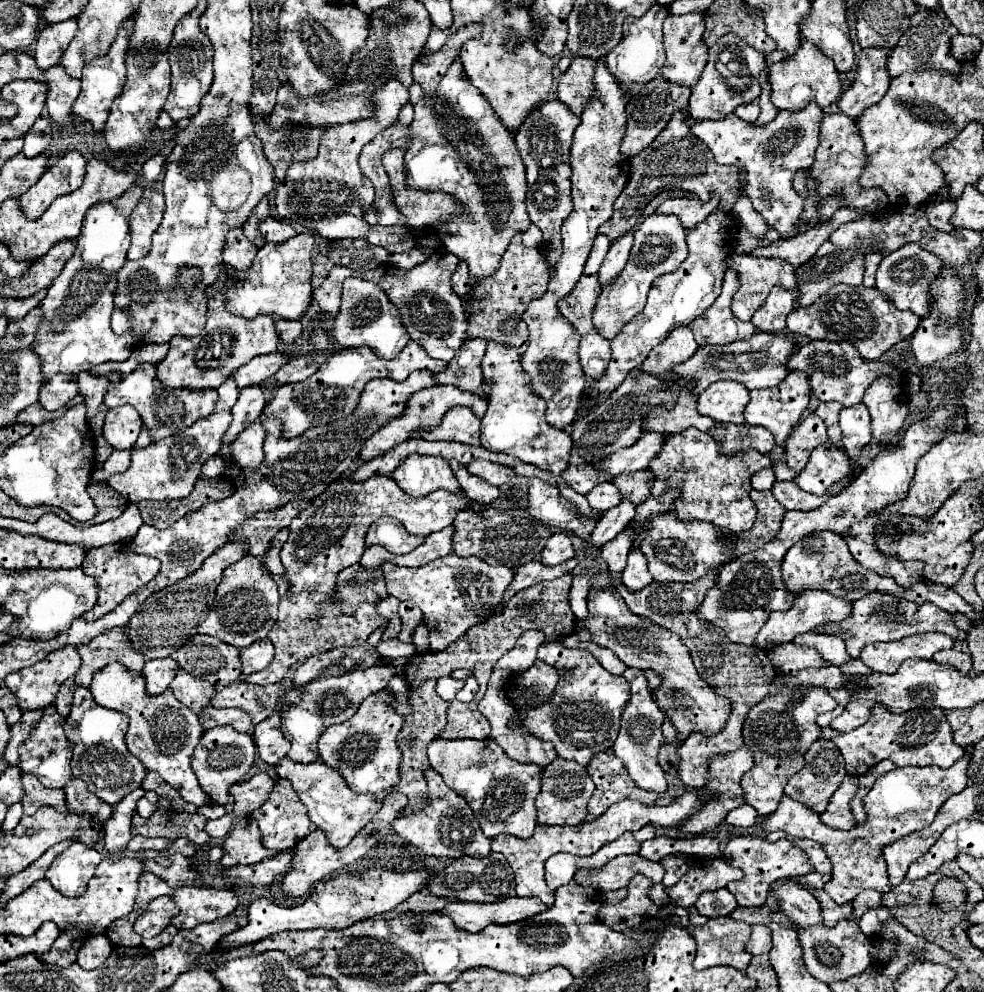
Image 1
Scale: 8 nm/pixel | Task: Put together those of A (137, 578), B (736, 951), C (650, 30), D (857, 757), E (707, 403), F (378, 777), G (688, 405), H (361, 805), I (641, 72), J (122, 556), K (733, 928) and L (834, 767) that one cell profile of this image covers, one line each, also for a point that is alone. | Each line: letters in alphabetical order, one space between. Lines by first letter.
A J
B K
C I
D
E
F
G
H
L

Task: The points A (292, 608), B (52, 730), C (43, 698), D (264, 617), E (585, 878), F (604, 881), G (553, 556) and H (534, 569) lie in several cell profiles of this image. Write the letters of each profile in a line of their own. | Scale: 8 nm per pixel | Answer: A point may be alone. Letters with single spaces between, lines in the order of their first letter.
A
B
C
D
E F
G
H

